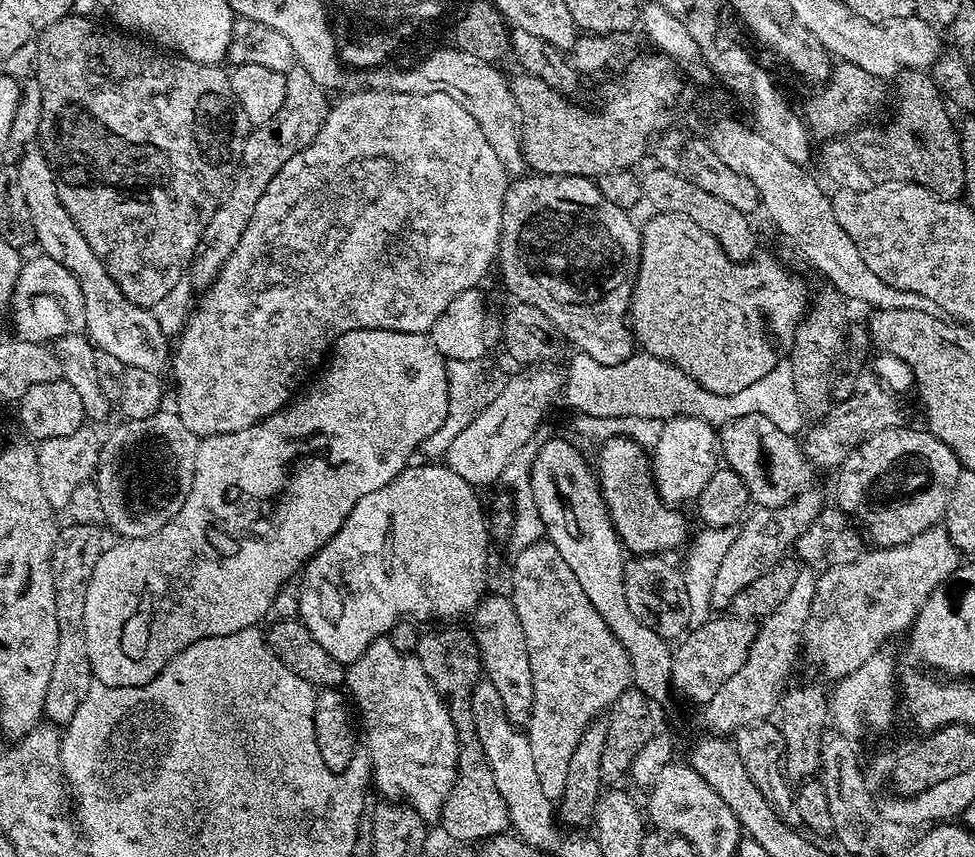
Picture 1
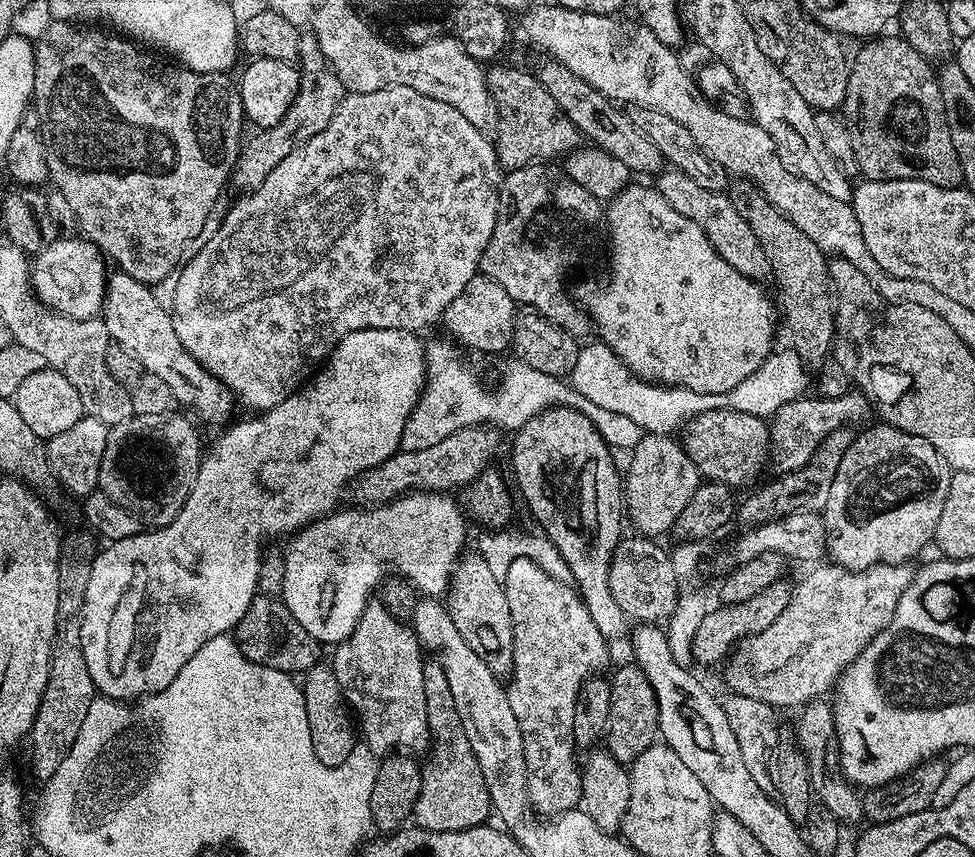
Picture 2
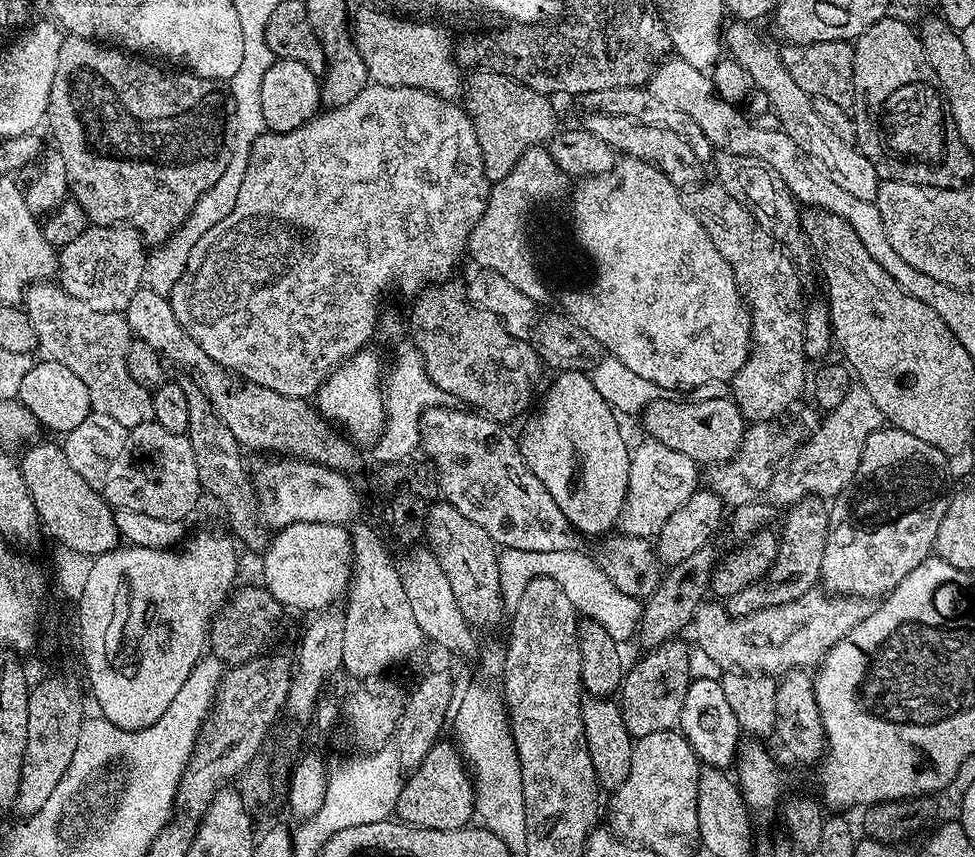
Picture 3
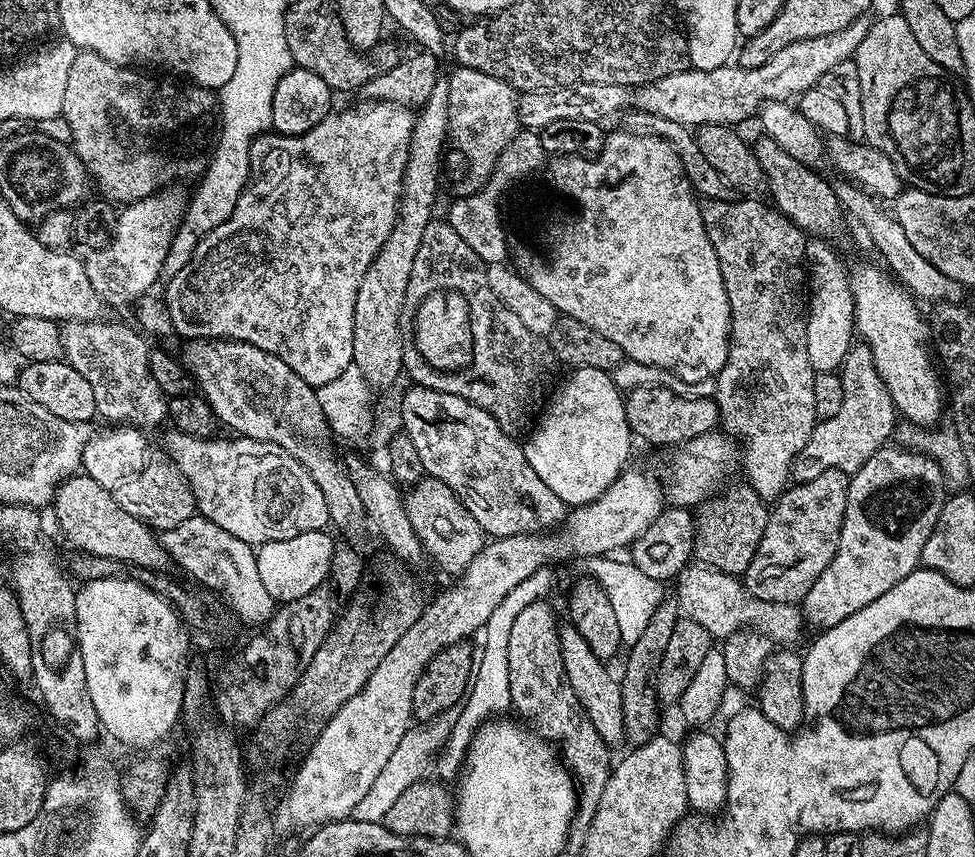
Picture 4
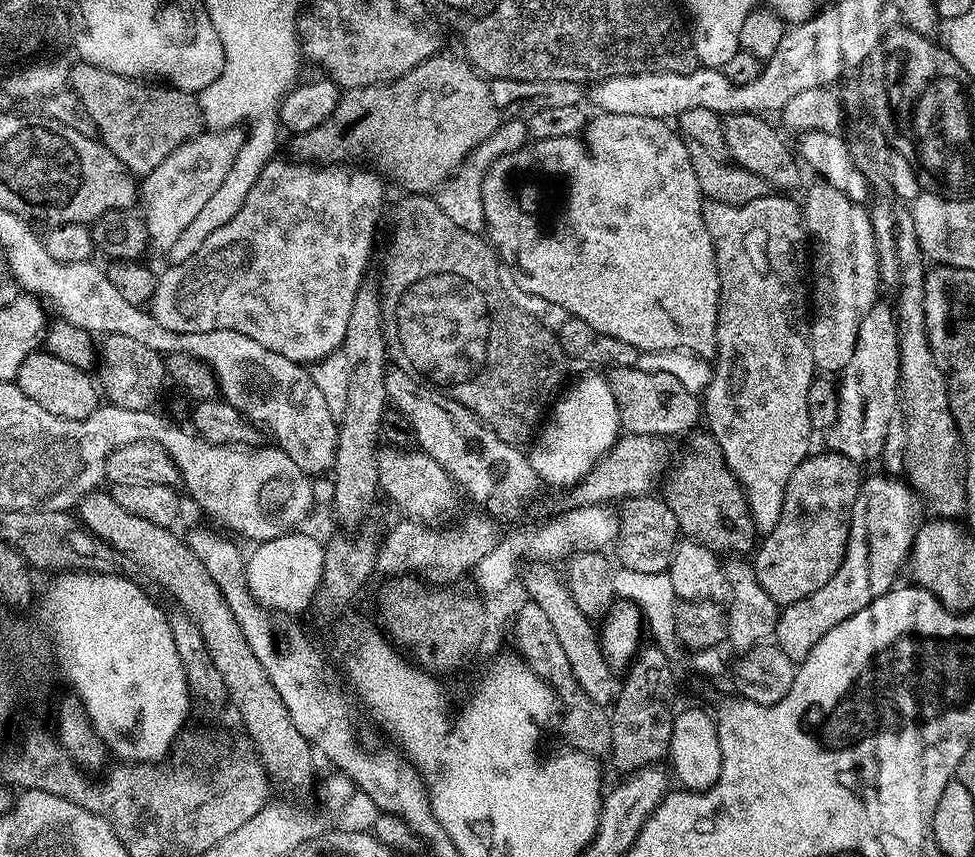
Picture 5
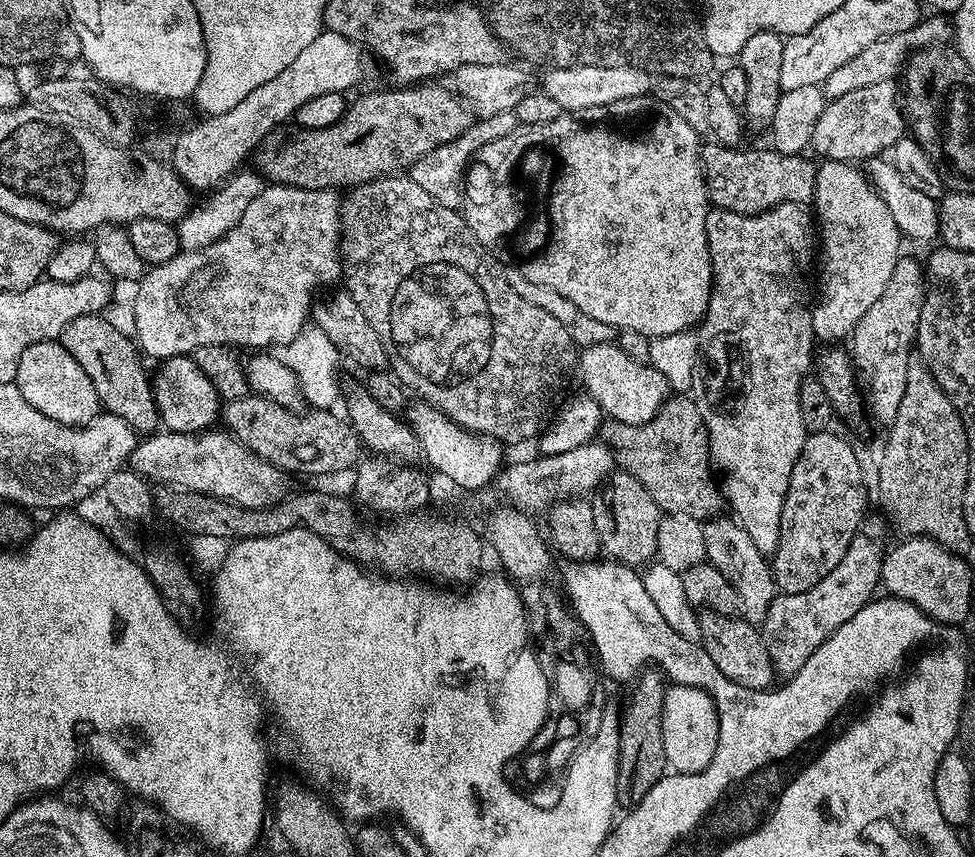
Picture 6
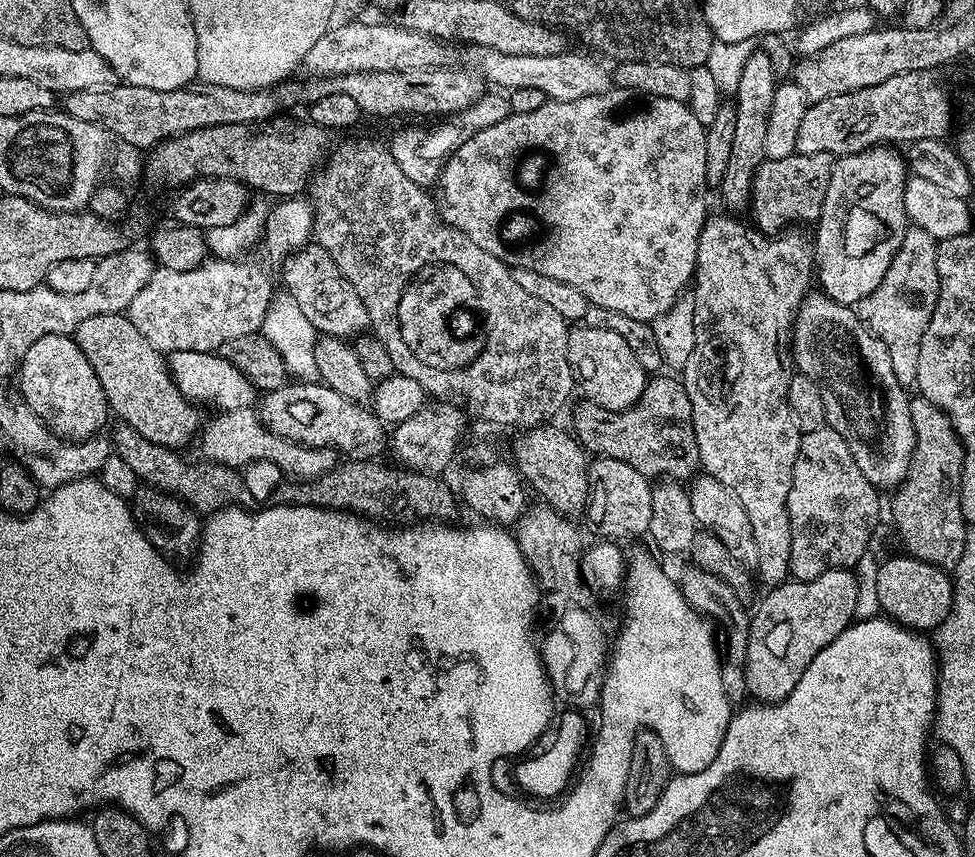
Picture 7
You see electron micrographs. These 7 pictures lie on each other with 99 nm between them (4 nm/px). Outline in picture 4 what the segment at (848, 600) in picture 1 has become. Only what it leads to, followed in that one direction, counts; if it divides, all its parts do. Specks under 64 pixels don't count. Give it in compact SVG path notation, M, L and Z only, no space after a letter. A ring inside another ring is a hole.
M689 562L674 581L674 599L687 619L698 622L714 638L735 636L737 632L755 630L776 646L796 646L800 631L806 628L804 613L795 604L775 604L754 600L737 577L712 568L709 564Z

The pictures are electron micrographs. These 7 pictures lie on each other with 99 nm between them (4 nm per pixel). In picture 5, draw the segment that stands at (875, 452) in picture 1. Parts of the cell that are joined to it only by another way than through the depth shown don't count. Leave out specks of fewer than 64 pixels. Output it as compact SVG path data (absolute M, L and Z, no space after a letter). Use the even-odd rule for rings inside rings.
M881 475L872 476L869 480L867 477L861 483L858 498L854 498L848 523L848 544L834 578L814 594L780 608L774 640L780 643L777 644L779 651L793 662L806 659L810 650L814 650L819 640L834 630L834 626L846 622L846 618L858 614L858 610L870 606L870 602L882 594L891 592L897 583L900 567L909 563L912 543L922 523L920 515L925 514L926 508L912 485L895 475Z

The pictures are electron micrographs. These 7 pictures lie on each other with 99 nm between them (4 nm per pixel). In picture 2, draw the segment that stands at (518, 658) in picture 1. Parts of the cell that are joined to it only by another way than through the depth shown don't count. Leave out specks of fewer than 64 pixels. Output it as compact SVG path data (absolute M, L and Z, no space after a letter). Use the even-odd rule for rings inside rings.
M472 550L461 555L448 584L446 605L458 628L458 634L466 640L470 649L490 666L493 674L499 678L511 677L514 666L514 630L510 602L504 584L494 578L490 566L486 566L486 558L482 558L479 552Z

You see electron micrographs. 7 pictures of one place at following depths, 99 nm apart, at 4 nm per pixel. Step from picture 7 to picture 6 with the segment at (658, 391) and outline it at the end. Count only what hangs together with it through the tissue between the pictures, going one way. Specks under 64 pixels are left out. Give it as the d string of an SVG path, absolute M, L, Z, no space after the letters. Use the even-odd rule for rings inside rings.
M672 394L664 405L650 418L650 422L630 426L617 420L605 419L600 425L599 439L615 453L615 463L635 480L646 486L646 494L654 498L661 513L689 516L694 520L707 522L721 515L720 507L726 504L722 489L714 475L712 455L708 452L708 431L702 422L702 414L696 401L688 394Z

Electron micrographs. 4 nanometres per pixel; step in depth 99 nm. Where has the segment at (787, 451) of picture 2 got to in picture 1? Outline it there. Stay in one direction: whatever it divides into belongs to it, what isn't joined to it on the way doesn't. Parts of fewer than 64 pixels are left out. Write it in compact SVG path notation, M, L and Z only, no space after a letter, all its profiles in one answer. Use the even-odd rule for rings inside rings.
M866 370L858 376L855 382L854 394L850 398L835 401L826 412L826 419L809 427L804 437L803 450L813 467L837 469L842 461L866 438L882 430L901 427L902 412L897 402L899 400L886 389L872 370Z

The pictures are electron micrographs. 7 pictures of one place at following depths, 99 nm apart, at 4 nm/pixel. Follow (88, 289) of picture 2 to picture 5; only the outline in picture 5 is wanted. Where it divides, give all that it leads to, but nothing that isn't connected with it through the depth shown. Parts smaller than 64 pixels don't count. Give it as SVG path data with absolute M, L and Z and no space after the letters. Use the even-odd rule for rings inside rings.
M239 127L223 130L204 130L187 140L178 150L174 150L154 170L143 177L140 192L144 212L142 219L146 229L146 240L160 251L167 254L178 242L182 230L194 222L194 217L202 211L202 206L218 194L218 186L226 182L226 174L238 158L238 150L246 141Z

